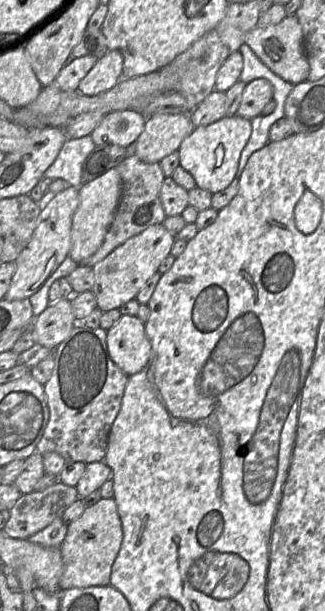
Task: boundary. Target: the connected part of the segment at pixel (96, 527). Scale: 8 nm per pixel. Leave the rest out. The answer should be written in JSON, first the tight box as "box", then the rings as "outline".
{"box":[60,498,122,590],"outline":[[[102,498],[86,508],[78,519],[67,526],[67,534],[60,546],[63,559],[60,590],[110,585],[112,565],[122,539],[122,525],[114,498]]]}

